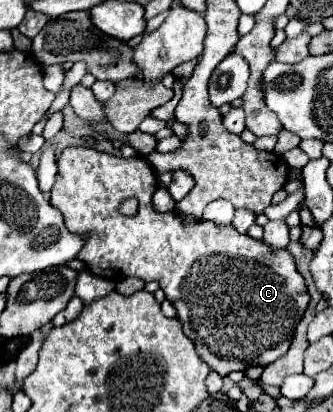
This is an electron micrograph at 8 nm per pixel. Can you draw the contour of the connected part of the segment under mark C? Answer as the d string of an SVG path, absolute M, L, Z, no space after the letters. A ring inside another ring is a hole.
M82 146L64 148L58 156L58 176L50 204L62 212L68 230L84 236L84 248L78 260L82 260L92 274L108 280L114 278L118 282L124 280L124 276L136 276L144 282L158 280L166 298L176 304L184 334L194 342L202 360L220 376L258 364L266 366L284 356L292 342L292 332L310 302L304 278L296 270L292 254L286 250L270 250L262 240L238 234L234 226L220 228L208 220L186 226L176 212L158 214L152 208L156 184L156 176L142 156L124 160ZM128 198L138 198L140 202L134 216L124 216L118 210Z

